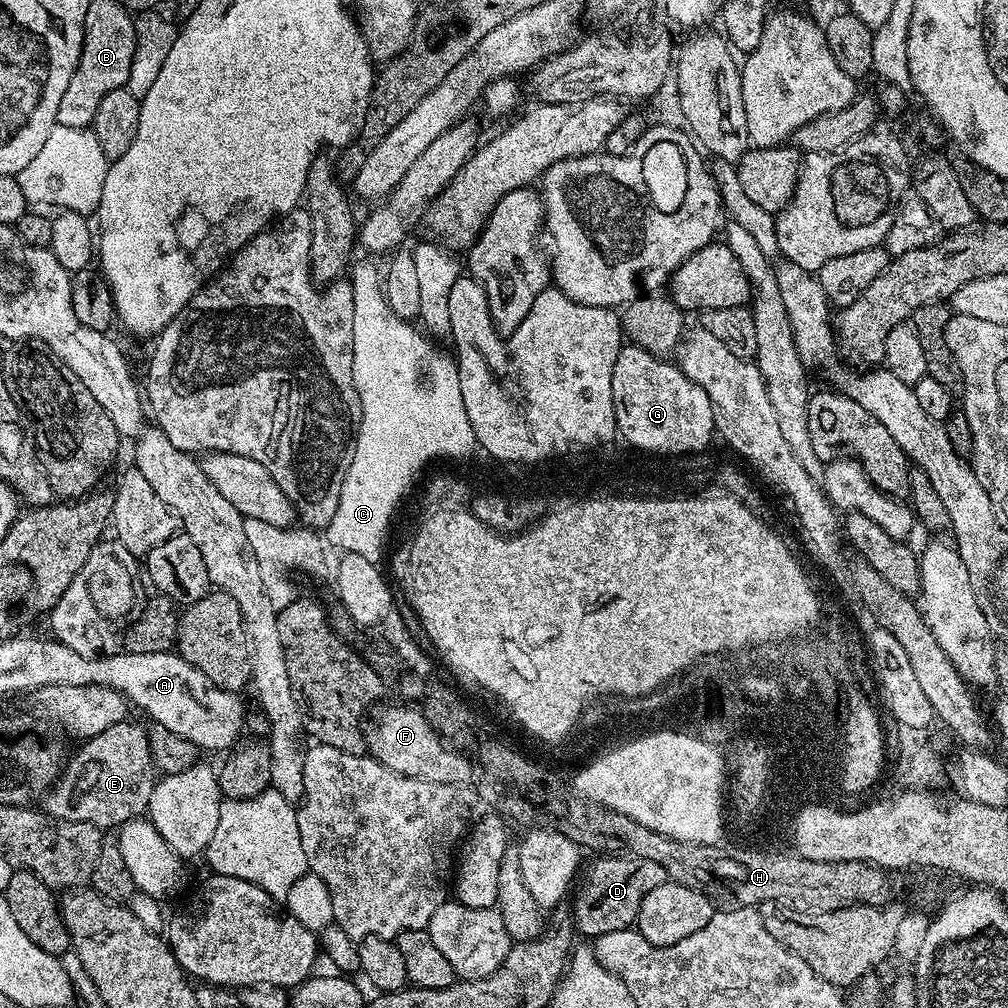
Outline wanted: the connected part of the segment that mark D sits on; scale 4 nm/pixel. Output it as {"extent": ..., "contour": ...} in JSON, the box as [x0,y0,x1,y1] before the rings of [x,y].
{"extent":[571,858,669,938],"contour":[[[600,858],[588,868],[584,885],[577,887],[576,901],[572,904],[571,923],[575,931],[589,938],[605,936],[614,930],[631,928],[642,906],[642,898],[657,886],[669,883],[666,870],[650,858]]]}

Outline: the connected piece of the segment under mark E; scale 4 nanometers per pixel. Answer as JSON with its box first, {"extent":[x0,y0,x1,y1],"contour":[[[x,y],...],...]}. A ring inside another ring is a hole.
{"extent":[43,718,158,830],"contour":[[[125,718],[81,744],[69,760],[67,757],[55,784],[44,793],[43,811],[56,820],[90,822],[102,830],[116,830],[128,820],[143,817],[158,781],[145,725],[131,724],[131,719]]]}

